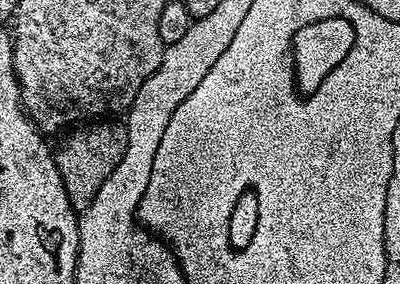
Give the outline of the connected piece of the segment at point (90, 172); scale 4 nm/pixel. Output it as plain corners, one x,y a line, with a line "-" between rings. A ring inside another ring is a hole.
93,120
88,124
81,124
70,129
64,135
66,136
65,143
59,148
56,147
55,150
59,176
63,176
63,188
67,188
67,196
71,200
73,209
78,212
83,212
91,204
91,200
95,200
107,176
115,172
115,168
127,152
128,129
122,123
120,126
117,122
101,121
105,120

